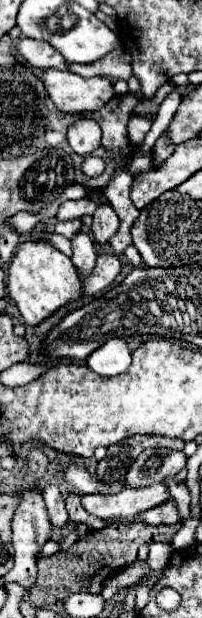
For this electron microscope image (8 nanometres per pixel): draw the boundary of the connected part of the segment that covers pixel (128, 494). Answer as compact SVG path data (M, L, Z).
M155 483L151 487L145 487L141 491L131 491L123 489L115 495L85 495L81 497L83 507L91 513L97 515L103 521L113 521L113 519L133 519L135 515L149 511L165 501L169 501L171 495L163 483Z

